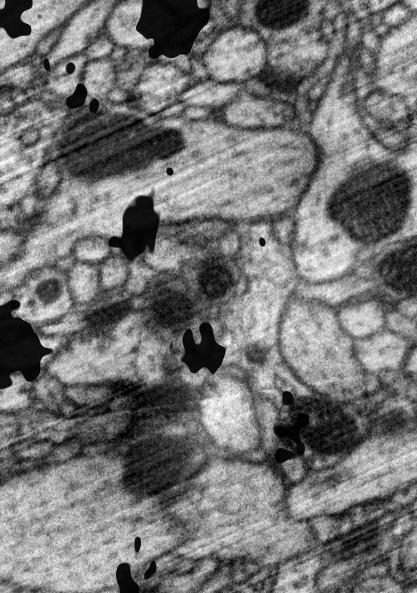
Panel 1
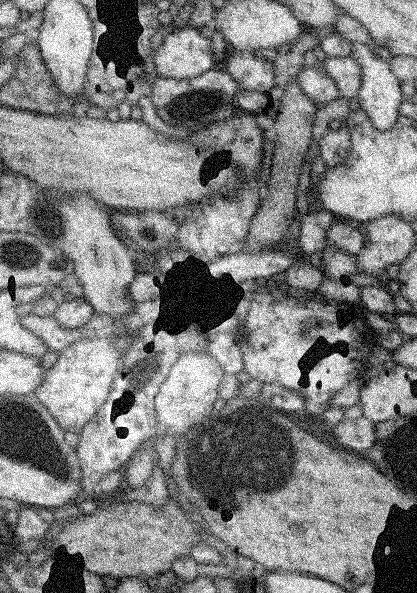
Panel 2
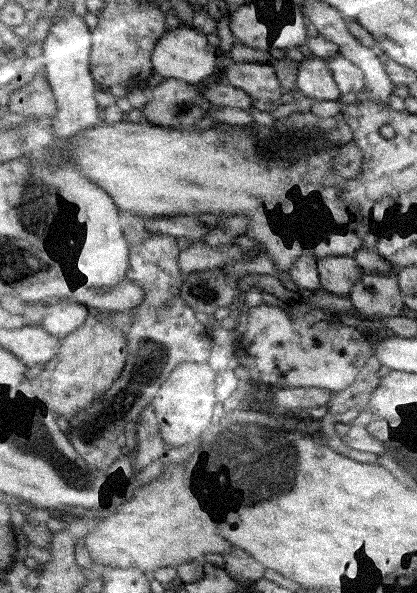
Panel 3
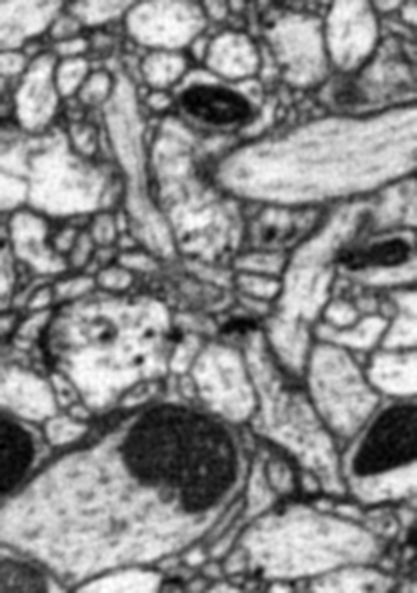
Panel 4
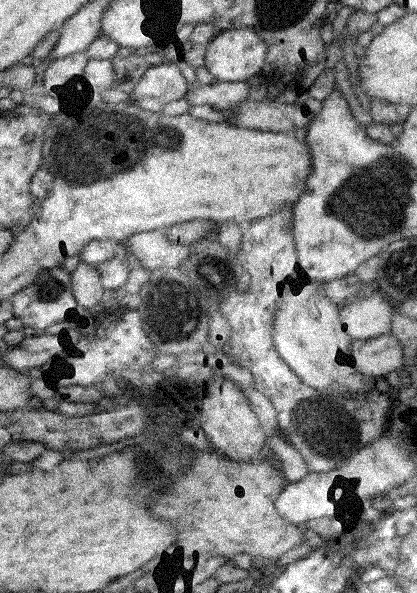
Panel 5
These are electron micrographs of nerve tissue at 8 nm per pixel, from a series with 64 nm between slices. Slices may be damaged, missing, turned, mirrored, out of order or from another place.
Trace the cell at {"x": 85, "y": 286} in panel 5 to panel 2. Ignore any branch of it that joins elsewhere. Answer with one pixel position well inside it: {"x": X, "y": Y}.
{"x": 337, "y": 265}

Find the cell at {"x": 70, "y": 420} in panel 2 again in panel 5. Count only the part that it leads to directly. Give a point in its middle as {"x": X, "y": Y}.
{"x": 307, "y": 331}

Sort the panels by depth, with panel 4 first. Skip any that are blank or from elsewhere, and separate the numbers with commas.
4, 2, 3, 1, 5

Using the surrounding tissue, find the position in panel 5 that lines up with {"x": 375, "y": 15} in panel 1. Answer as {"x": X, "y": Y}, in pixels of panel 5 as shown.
{"x": 375, "y": 15}

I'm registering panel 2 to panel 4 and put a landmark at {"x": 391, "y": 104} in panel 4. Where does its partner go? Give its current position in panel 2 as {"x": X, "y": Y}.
{"x": 25, "y": 104}

